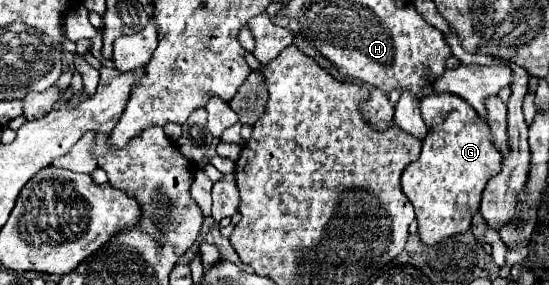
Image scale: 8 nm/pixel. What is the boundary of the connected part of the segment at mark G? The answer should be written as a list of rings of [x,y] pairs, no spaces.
[[[427,95],[421,99],[421,115],[429,127],[423,139],[421,157],[407,165],[401,175],[403,193],[415,207],[419,237],[425,245],[461,235],[471,227],[471,217],[479,211],[481,193],[487,181],[499,173],[503,155],[495,149],[489,125],[477,117],[475,109],[457,95]]]

